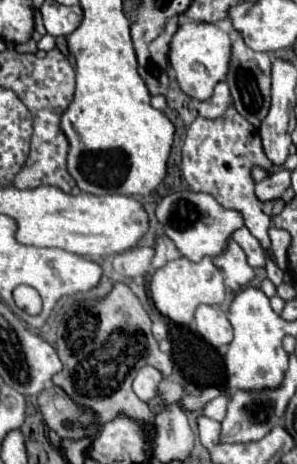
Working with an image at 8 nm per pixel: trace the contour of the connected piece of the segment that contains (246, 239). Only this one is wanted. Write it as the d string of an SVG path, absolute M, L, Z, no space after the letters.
M248 228L236 230L232 238L234 238L234 240L242 246L242 250L246 252L248 264L250 264L252 268L266 268L266 256L264 256L264 250L262 250L260 242L248 232Z

